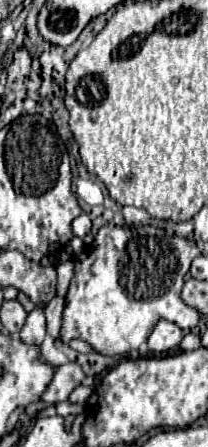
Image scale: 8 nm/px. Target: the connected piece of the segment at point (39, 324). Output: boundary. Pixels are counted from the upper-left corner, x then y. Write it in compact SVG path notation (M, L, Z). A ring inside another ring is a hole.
M35 308L33 312L29 312L27 322L21 330L21 340L27 344L41 344L45 338L45 312L43 308Z

